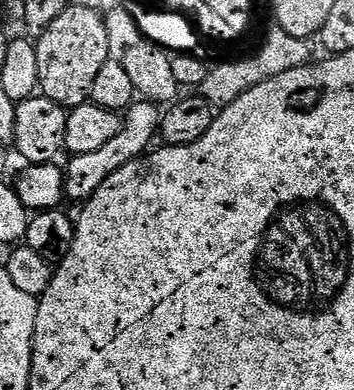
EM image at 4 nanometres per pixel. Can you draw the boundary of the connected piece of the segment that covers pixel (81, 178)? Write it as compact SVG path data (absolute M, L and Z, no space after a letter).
M138 100L125 111L124 121L119 125L118 134L96 152L76 155L69 159L70 168L65 171L65 201L76 204L86 203L112 172L124 168L124 164L141 158L151 149L153 138L160 134L160 110L157 105L147 100Z

